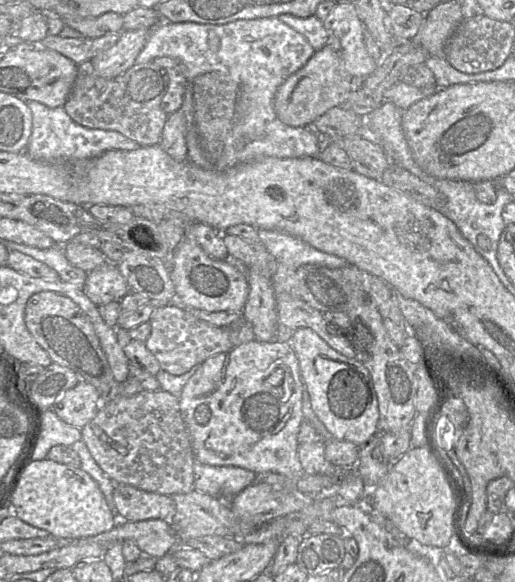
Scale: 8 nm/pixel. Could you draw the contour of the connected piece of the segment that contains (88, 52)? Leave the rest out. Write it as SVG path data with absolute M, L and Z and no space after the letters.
M120 33L107 34L99 38L63 38L59 35L47 35L40 45L57 51L79 65L90 61L99 52L111 47L118 41L119 36Z

